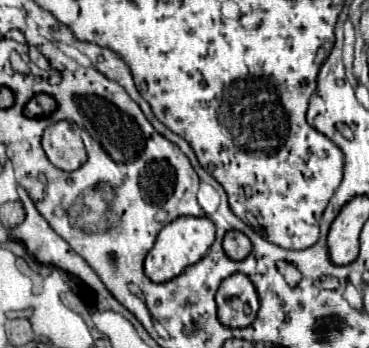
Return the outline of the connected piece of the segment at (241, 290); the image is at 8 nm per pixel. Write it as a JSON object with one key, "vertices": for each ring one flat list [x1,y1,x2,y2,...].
{"vertices":[[232,274,222,280,216,292,218,318,224,326,244,328,254,322,258,312,258,292,246,274]]}

